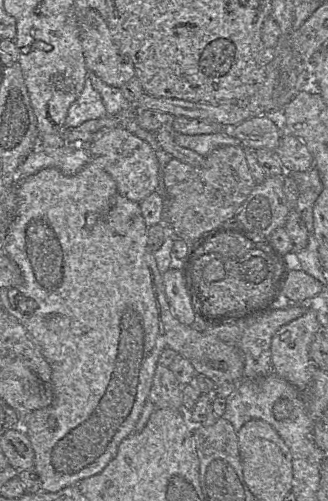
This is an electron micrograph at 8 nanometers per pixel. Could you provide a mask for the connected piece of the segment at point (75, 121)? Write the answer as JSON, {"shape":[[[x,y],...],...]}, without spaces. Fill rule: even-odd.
{"shape":[[[88,76],[79,97],[68,109],[65,124],[67,128],[75,128],[85,121],[103,118],[107,115],[101,95],[92,86]]]}

